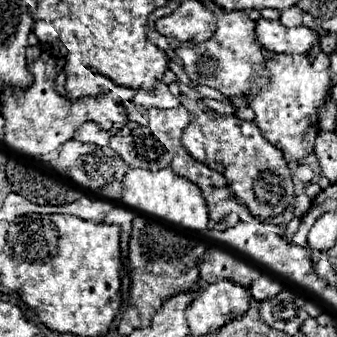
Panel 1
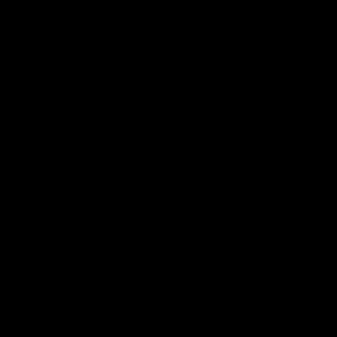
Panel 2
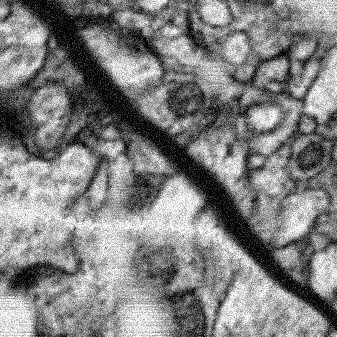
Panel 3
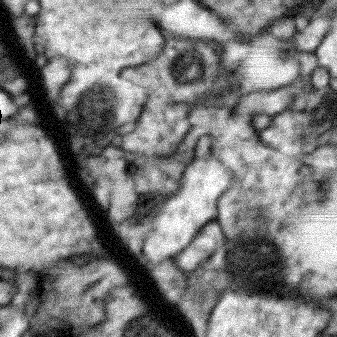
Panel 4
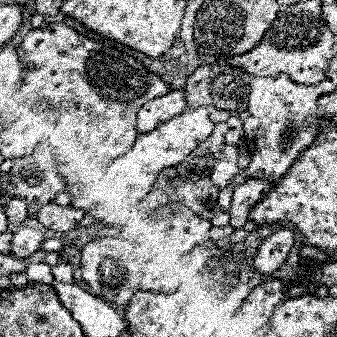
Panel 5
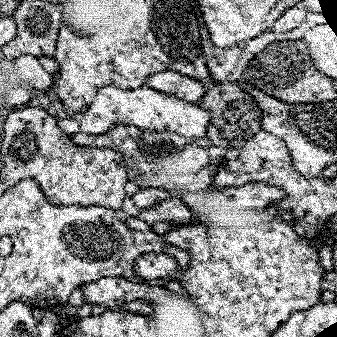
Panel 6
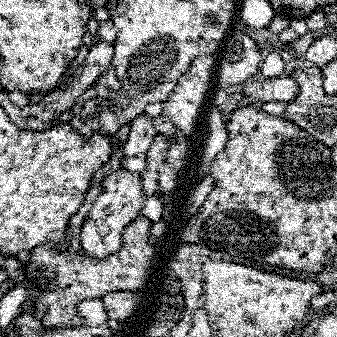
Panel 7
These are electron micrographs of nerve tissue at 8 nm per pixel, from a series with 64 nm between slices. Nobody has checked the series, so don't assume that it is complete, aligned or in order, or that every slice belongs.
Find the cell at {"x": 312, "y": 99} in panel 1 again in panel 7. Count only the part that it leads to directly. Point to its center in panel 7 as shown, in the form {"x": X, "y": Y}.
{"x": 155, "y": 38}

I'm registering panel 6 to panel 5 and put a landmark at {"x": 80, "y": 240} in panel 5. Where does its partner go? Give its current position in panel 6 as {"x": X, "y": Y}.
{"x": 26, "y": 101}

